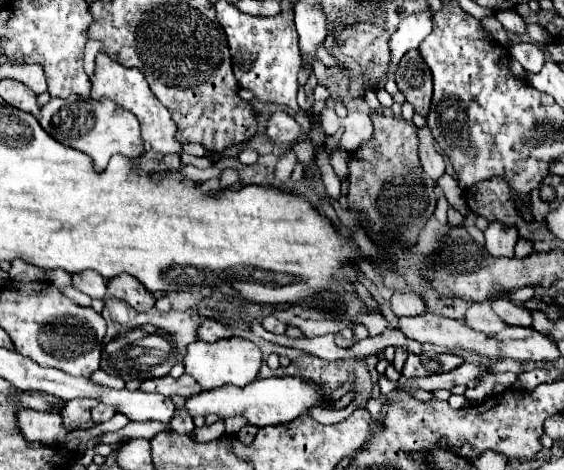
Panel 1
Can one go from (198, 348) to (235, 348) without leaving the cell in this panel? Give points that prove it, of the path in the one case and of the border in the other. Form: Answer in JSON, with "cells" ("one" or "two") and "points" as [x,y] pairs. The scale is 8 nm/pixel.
{"cells":"one","points":[[218,364]]}

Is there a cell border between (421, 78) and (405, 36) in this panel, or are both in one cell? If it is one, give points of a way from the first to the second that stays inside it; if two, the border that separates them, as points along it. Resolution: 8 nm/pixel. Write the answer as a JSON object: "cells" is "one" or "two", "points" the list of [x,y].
{"cells":"two","points":[[394,77],[396,69],[400,64],[400,59],[402,59],[402,57],[404,57],[404,55],[409,50],[413,50],[413,48],[419,48]]}

